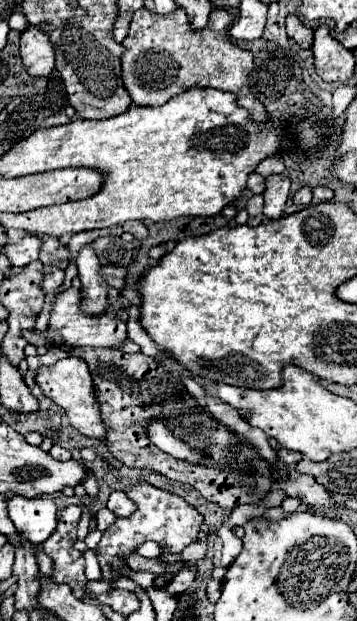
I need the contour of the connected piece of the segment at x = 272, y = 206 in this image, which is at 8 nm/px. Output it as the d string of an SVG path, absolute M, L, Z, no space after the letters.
M266 178L266 188L264 188L264 216L268 220L280 218L284 212L284 204L288 200L288 192L290 192L290 178Z

